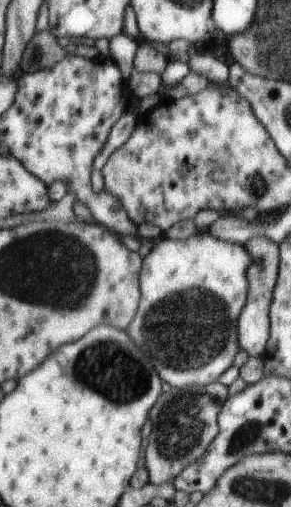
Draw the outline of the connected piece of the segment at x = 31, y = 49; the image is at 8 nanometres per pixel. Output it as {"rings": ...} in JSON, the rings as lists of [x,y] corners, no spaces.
{"rings":[[[46,29],[35,33],[28,42],[19,61],[20,69],[24,74],[39,69],[50,69],[66,54],[68,53],[58,44],[57,37]]]}

